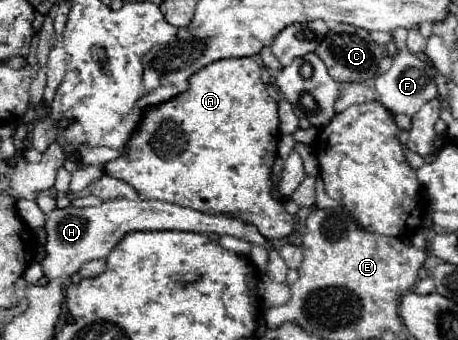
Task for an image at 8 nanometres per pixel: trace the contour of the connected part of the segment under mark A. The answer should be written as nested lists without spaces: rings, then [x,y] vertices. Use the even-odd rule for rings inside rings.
[[[248,56],[224,58],[200,68],[190,78],[186,92],[156,106],[148,106],[142,114],[142,122],[124,146],[124,154],[104,164],[104,172],[134,186],[140,198],[176,202],[200,212],[208,212],[208,204],[212,202],[214,212],[236,214],[244,222],[254,224],[262,236],[276,240],[291,235],[294,228],[294,218],[286,212],[283,203],[272,196],[274,184],[270,174],[278,156],[278,140],[278,106],[260,78],[260,66]],[[210,182],[214,182],[214,190],[210,190]]]

